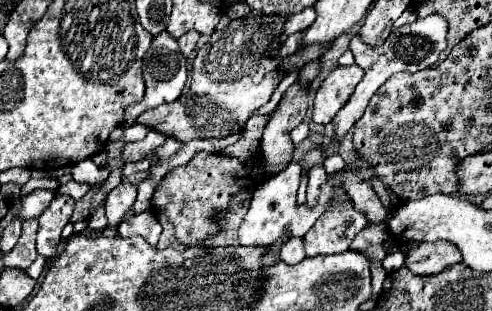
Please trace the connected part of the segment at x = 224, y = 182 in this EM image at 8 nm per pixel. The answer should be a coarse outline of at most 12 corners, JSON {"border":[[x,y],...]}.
{"border":[[260,149],[246,163],[196,153],[164,175],[150,209],[168,215],[182,247],[220,231],[238,191],[268,171]]}

